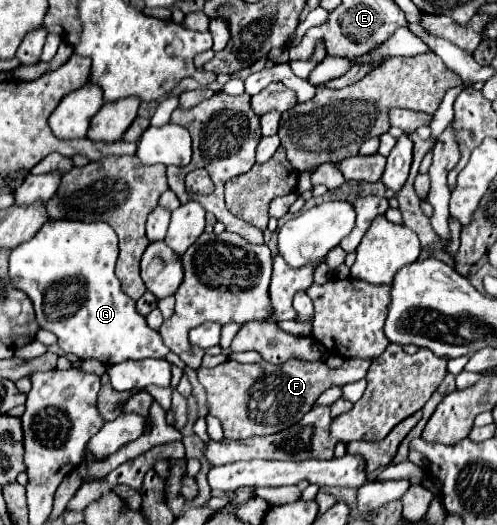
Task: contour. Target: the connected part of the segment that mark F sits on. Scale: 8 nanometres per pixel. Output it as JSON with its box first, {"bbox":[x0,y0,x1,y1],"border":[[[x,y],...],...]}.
{"bbox":[198,359,370,439],"border":[[[226,359],[218,367],[212,369],[198,369],[198,381],[204,385],[206,395],[208,395],[208,411],[212,417],[220,419],[224,437],[226,439],[248,439],[254,435],[274,435],[280,433],[294,423],[298,423],[316,403],[316,399],[322,395],[322,391],[334,387],[334,385],[346,385],[354,383],[366,377],[366,371],[370,367],[370,359],[344,359],[344,365],[338,369],[328,367],[324,361],[300,361],[300,359],[290,359],[282,365],[272,365],[266,361],[260,363],[238,363],[232,359]]]}

